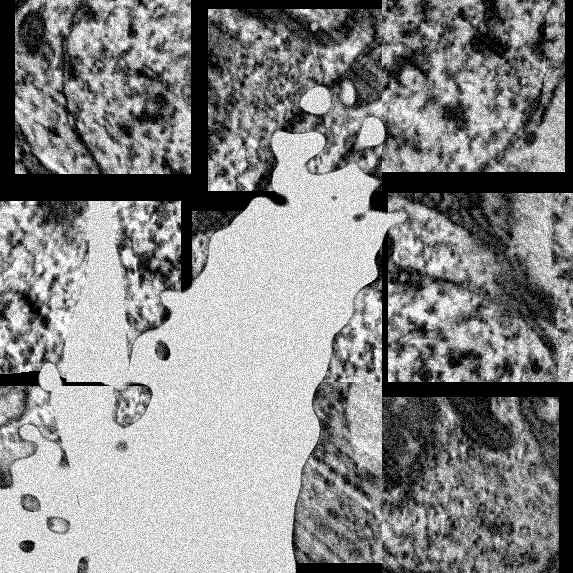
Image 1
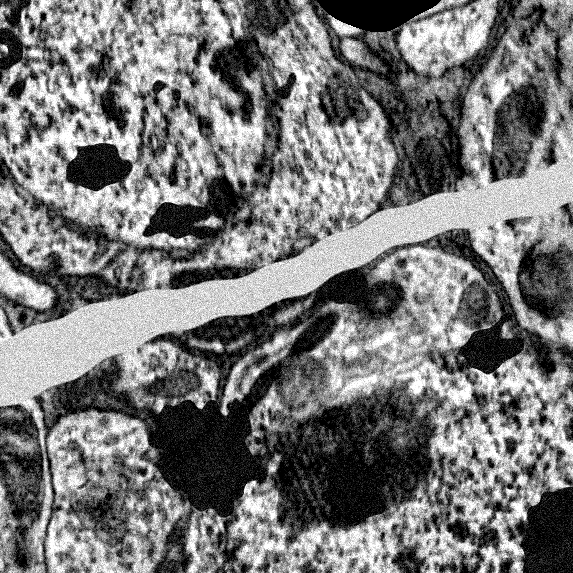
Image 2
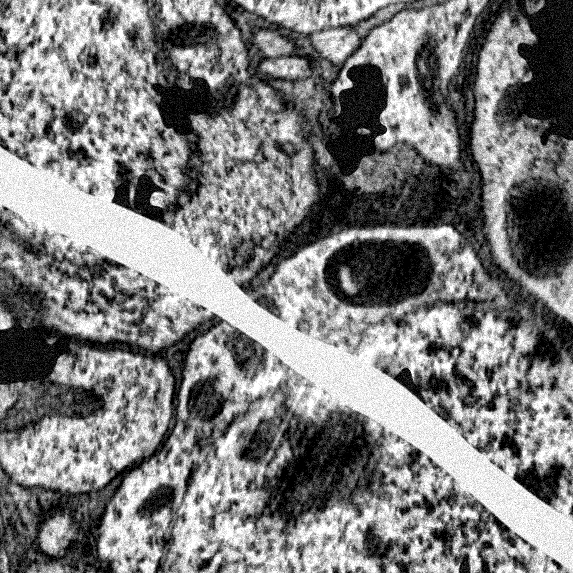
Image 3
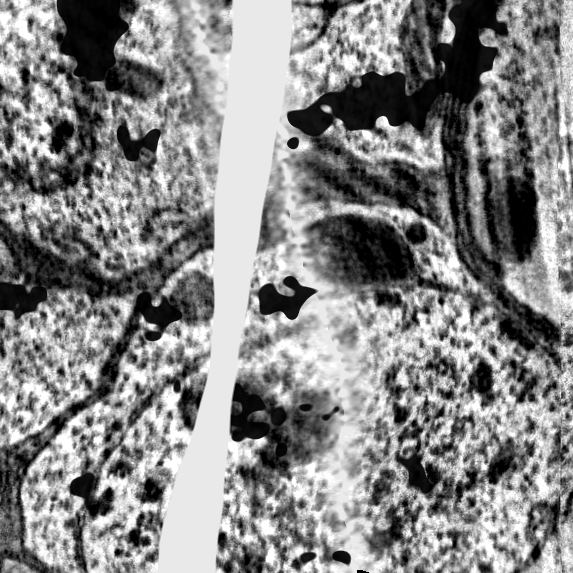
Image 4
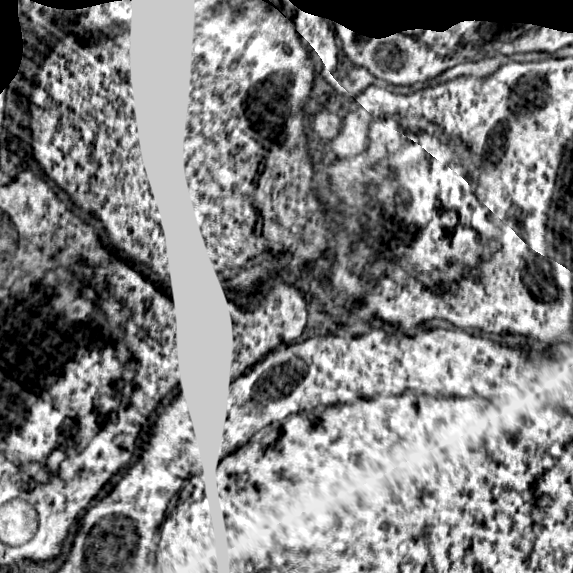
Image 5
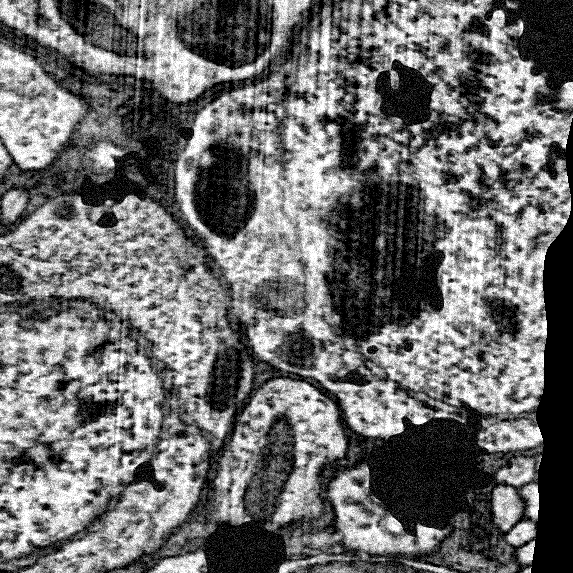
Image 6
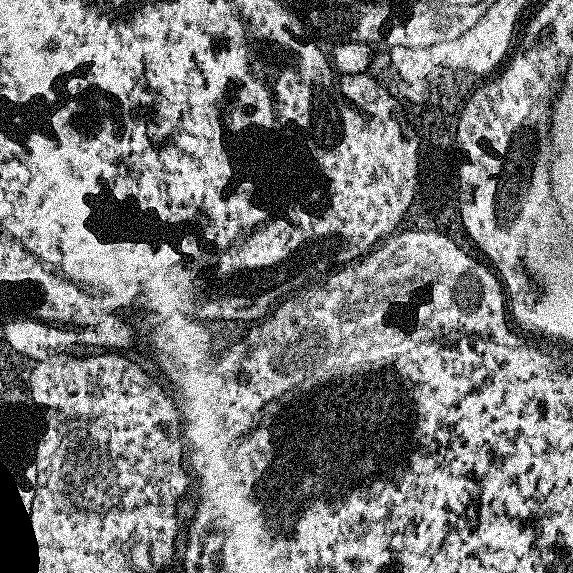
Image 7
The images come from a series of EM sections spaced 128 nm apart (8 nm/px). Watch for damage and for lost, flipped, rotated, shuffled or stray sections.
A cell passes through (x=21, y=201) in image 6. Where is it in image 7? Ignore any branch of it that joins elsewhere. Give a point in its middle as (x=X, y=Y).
(x=360, y=88)

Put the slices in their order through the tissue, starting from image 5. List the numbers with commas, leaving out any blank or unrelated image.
5, 1, 4, 3, 6, 2, 7

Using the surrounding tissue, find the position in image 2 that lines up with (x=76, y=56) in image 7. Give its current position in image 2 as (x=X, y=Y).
(x=90, y=35)

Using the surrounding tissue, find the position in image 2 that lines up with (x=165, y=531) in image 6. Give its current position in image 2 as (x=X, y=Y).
(x=36, y=248)

